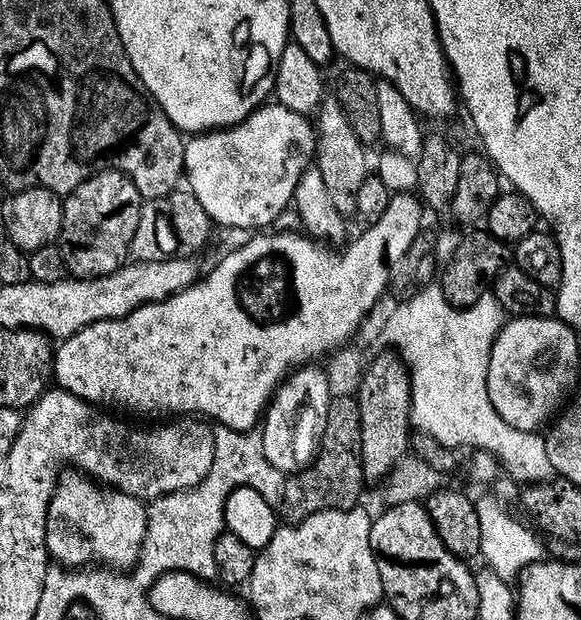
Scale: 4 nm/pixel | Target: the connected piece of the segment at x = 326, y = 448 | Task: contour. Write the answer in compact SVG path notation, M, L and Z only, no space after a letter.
M347 394L332 397L327 413L323 440L315 461L301 471L292 473L284 484L283 498L277 514L284 523L303 522L322 510L353 510L365 489L363 464L359 460L359 403Z

